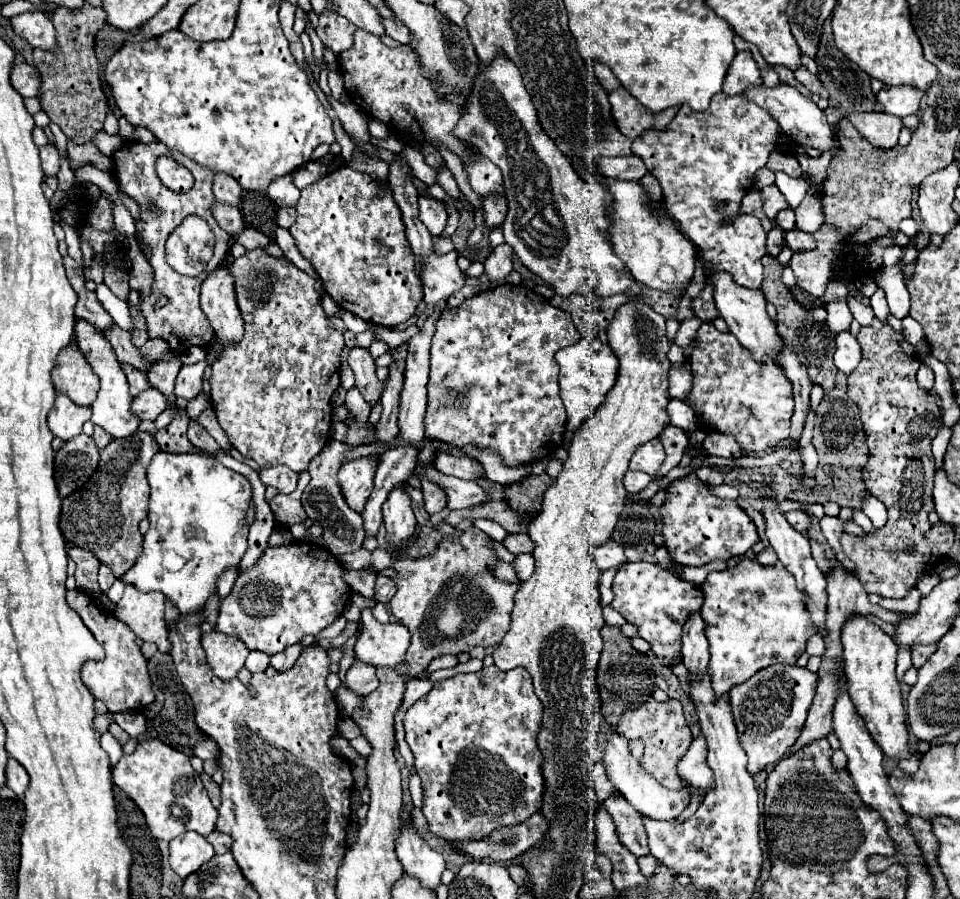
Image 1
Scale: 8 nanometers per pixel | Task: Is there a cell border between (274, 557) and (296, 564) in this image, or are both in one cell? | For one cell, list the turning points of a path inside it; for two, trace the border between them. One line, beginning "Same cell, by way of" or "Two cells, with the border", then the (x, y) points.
Same cell, by way of (285, 562)

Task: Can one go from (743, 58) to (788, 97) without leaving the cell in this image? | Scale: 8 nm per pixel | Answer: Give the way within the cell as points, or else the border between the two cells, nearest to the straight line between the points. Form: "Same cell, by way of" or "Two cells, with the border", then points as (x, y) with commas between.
Two cells, with the border (744, 95), (744, 93), (750, 90), (752, 87), (762, 87), (763, 85)

